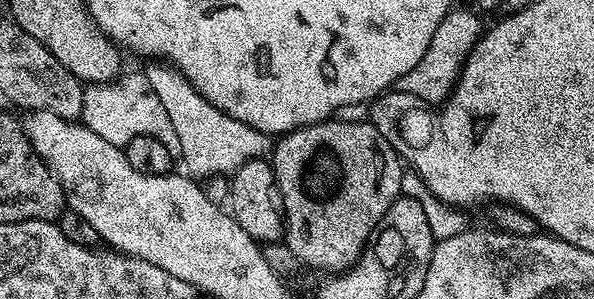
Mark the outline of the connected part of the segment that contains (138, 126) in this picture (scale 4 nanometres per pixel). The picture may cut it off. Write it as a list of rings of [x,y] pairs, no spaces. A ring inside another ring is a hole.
[[[138,71],[130,77],[121,75],[109,82],[86,84],[83,88],[83,111],[79,121],[112,145],[123,147],[131,143],[131,139],[139,139],[139,135],[151,135],[151,139],[159,139],[159,143],[163,143],[163,147],[171,151],[174,159],[181,156],[179,135],[175,135],[175,127],[171,127],[171,119],[163,108],[163,103],[159,103],[159,95],[155,95],[144,72]]]

